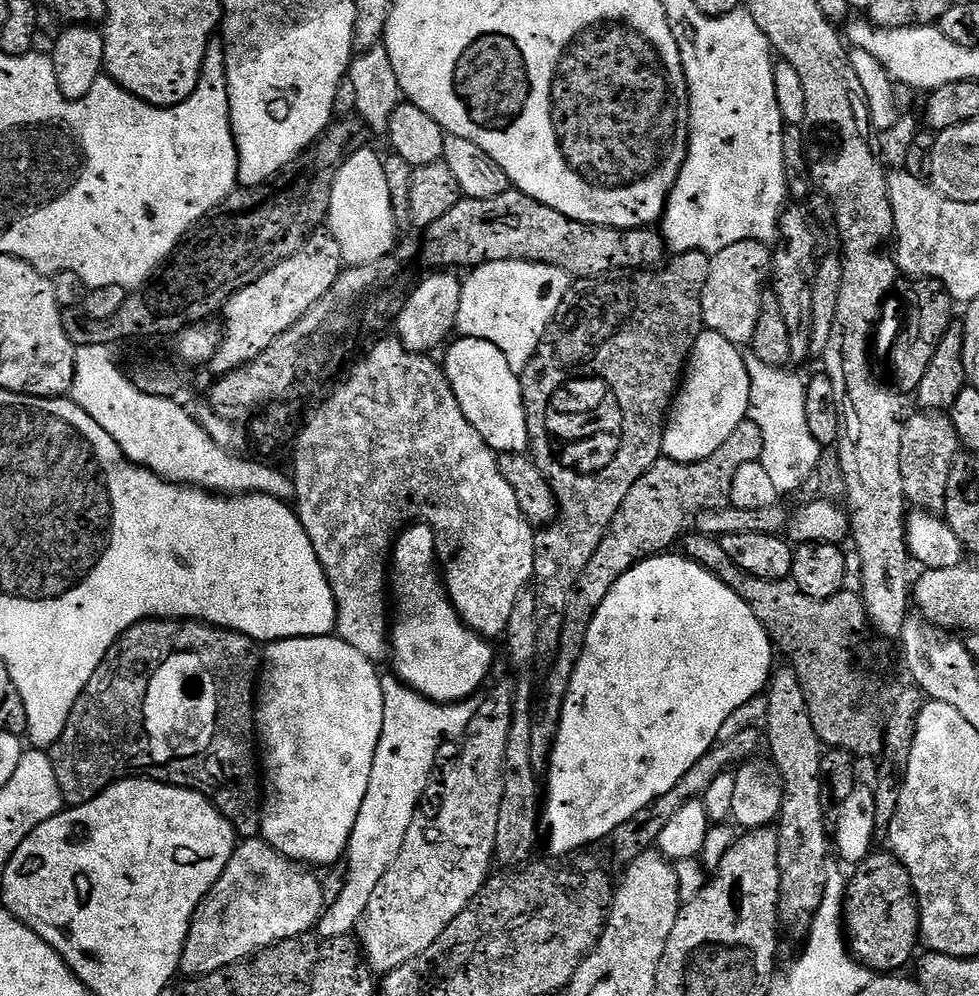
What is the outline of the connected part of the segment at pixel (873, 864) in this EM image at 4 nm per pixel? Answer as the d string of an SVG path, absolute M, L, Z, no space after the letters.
M876 850L869 854L853 871L856 873L853 874L852 880L850 876L847 881L844 890L842 928L846 933L847 947L865 968L876 974L896 974L904 970L908 963L911 965L917 955L916 944L918 948L920 940L920 907L916 904L916 891L912 889L906 866L902 866L900 859L892 855L891 851L883 851Z

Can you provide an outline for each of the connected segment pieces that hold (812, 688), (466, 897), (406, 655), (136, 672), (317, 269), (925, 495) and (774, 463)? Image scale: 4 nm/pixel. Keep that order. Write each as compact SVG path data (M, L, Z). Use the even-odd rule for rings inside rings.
M695 530L689 531L683 537L683 555L695 564L701 564L710 574L718 577L723 584L730 586L743 600L754 610L758 622L768 632L773 645L780 648L788 655L787 663L795 669L798 678L802 682L802 688L806 694L806 702L810 706L810 722L814 722L814 730L818 734L820 743L832 750L851 752L857 758L863 756L879 757L886 747L886 728L882 723L882 716L866 716L864 710L856 710L860 704L858 700L864 698L864 688L860 682L848 682L854 680L850 666L844 666L850 662L850 646L856 642L856 636L862 628L870 628L870 621L866 614L866 606L859 595L854 592L839 592L830 598L810 598L810 594L802 594L798 586L791 578L787 580L767 580L766 578L754 578L754 574L746 574L730 558L726 558L726 550L722 550L719 539L707 536Z
M500 683L487 698L479 703L474 731L463 741L464 749L444 784L444 801L429 824L415 822L409 826L401 853L390 866L371 895L370 904L355 928L360 947L369 968L376 974L393 972L402 962L410 962L422 950L430 950L438 942L438 934L462 914L474 897L480 895L484 883L493 871L498 834L498 809L502 806L502 774L506 762L506 747L513 721L515 685Z
M413 522L396 537L390 557L390 592L395 603L396 600L400 603L400 609L397 612L395 609L394 623L390 628L391 671L397 679L435 703L453 704L473 697L492 668L494 656L489 646L491 643L466 627L449 600L438 571L436 535L430 525Z
M149 618L139 620L137 624L130 626L130 630L120 635L120 639L108 652L108 656L96 668L96 673L92 675L90 682L86 682L78 702L74 702L74 710L70 710L66 730L62 730L58 742L50 749L54 774L58 778L58 786L65 805L75 806L90 802L95 796L102 795L111 784L117 784L120 780L129 778L157 780L159 784L170 784L174 788L189 788L191 792L203 794L232 823L232 829L235 830L237 837L259 837L262 826L262 768L258 763L255 702L261 667L262 652L257 641L241 632L216 628L213 624L205 624L199 620Z
M317 230L312 233L312 237L305 242L301 248L290 258L278 262L278 266L268 268L250 286L238 290L224 304L222 317L222 339L220 349L212 355L210 367L216 371L217 377L225 376L228 372L238 370L244 364L251 364L258 354L265 352L334 282L340 277L346 265L342 258L342 246L332 237L332 233L327 230Z
M917 411L917 416L909 415L904 422L902 430L902 486L904 487L904 499L909 505L917 509L939 513L946 502L946 486L950 482L950 470L952 463L962 451L962 445L958 434L952 425L951 415L941 414L939 411Z
M749 367L750 382L753 384L750 390L750 402L748 403L748 416L754 422L758 422L758 430L762 430L762 442L764 449L758 463L766 466L773 485L782 494L796 492L804 483L813 479L816 467L819 464L822 447L810 434L809 423L806 422L806 398L804 397L805 385L800 384L760 384L759 367Z

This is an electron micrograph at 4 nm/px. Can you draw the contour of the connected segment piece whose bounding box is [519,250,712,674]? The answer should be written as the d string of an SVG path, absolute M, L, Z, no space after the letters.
M684 250L667 261L663 266L655 270L628 270L623 274L609 274L599 282L588 282L584 289L573 287L564 296L562 306L558 306L552 325L546 330L538 350L530 358L530 362L519 373L520 389L522 390L522 402L526 410L526 426L528 427L528 442L530 455L536 461L538 470L546 478L550 490L554 490L556 502L559 508L559 516L547 525L543 530L535 533L534 542L534 574L532 575L532 591L537 603L537 657L540 661L538 668L544 674L551 672L553 661L560 652L562 642L562 627L566 622L566 606L570 602L570 594L576 588L578 578L582 578L582 570L594 558L594 550L602 542L610 522L614 522L614 514L618 514L618 506L622 506L626 494L630 494L630 486L654 466L654 462L662 459L664 450L664 426L688 363L688 356L694 350L694 342L698 342L700 333L705 331L702 318L702 290L706 290L706 278L710 278L710 262L712 256L704 250Z

